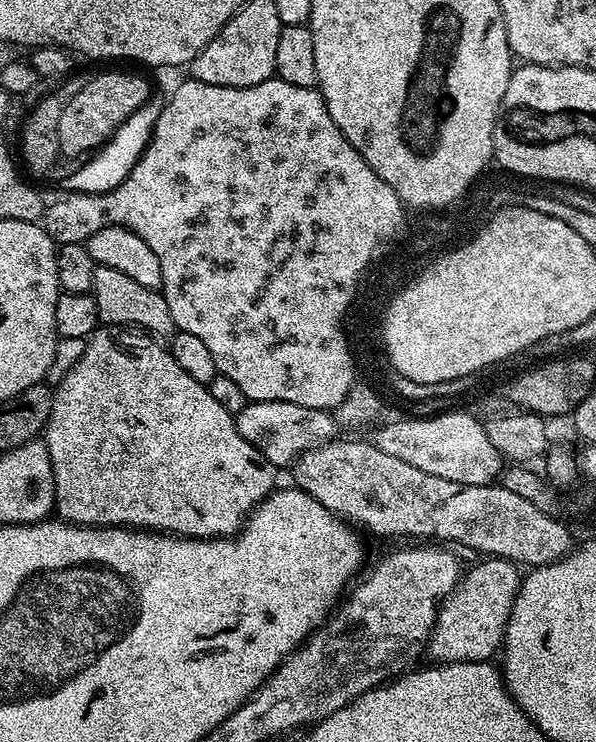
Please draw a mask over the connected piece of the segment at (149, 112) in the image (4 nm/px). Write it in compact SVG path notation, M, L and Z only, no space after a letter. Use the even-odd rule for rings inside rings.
M151 93L146 103L134 112L112 135L111 139L101 145L80 168L68 175L62 182L63 191L102 193L118 186L129 176L130 170L137 164L145 146L152 136L158 116L164 109L165 95Z

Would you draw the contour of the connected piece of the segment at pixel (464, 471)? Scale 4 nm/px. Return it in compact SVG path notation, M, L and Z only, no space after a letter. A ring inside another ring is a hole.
M444 412L441 416L424 416L421 420L396 420L393 424L383 424L379 425L380 433L374 437L376 447L393 458L402 458L402 462L410 462L410 466L418 466L418 470L426 470L431 476L463 484L491 484L506 467L504 457L494 442L490 442L487 427L479 424L468 412Z

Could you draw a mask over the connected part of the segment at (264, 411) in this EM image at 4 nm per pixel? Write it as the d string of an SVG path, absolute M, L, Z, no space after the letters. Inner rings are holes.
M254 400L245 403L242 411L235 413L238 434L262 453L277 470L287 469L295 464L304 452L311 452L318 444L335 440L338 436L336 417L322 408L294 406L294 402L262 402Z

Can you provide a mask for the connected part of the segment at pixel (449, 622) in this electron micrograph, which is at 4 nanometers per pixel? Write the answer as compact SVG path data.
M499 558L481 559L481 564L476 564L472 569L465 571L461 575L459 584L453 588L452 592L440 609L436 611L436 627L432 633L431 640L428 641L426 649L427 655L436 662L453 664L454 662L478 662L479 660L488 662L493 659L492 655L501 651L504 642L504 631L510 618L510 610L514 606L514 598L520 589L522 572L517 565L510 560Z

